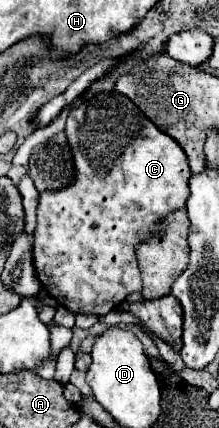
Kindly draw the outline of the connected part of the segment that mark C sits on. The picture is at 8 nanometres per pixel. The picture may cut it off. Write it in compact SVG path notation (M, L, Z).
M115 90L99 92L91 100L73 108L67 118L65 134L75 156L79 178L75 178L69 188L41 192L33 244L35 274L45 292L73 314L105 316L119 306L125 296L131 292L141 292L135 248L141 240L145 240L145 236L155 234L161 228L159 224L167 214L175 212L177 208L185 208L191 170L179 144L161 132L145 114L141 114L141 110L127 96Z

